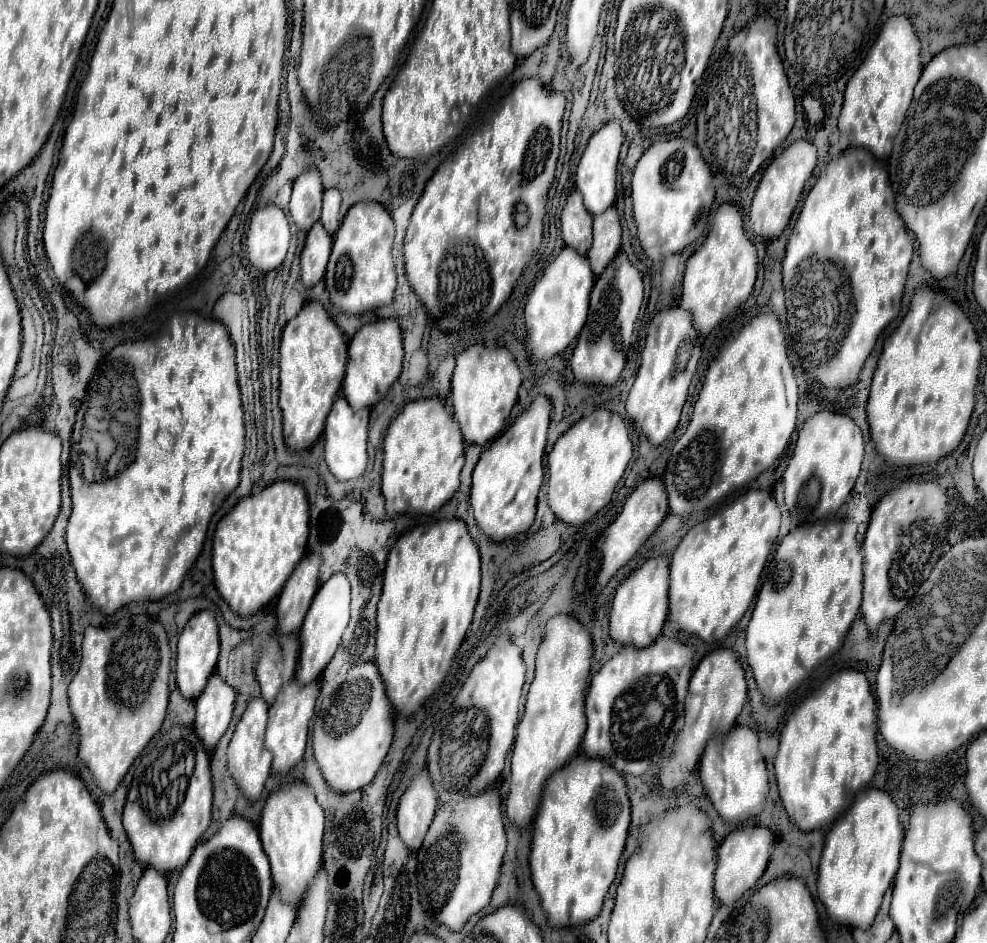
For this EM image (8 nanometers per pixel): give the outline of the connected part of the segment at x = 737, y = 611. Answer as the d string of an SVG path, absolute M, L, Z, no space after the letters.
M749 490L711 518L693 526L679 542L671 560L671 586L669 586L669 618L685 634L693 634L705 642L723 640L731 628L743 618L757 592L757 584L775 544L781 524L781 512L767 490Z

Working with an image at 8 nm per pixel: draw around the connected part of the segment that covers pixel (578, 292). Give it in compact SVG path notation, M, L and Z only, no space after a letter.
M563 248L553 262L545 266L543 276L533 286L525 304L525 326L527 326L527 350L535 356L561 354L581 332L587 320L589 294L595 284L595 276L589 268L587 256L577 254L573 248Z

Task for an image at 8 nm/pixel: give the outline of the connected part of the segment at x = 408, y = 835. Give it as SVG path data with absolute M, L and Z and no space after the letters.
M421 770L401 796L397 806L399 836L409 850L419 850L437 810L437 794L429 772Z

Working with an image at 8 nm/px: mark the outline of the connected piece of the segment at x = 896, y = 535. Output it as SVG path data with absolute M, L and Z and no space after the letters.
M903 482L877 502L863 542L865 578L861 614L871 632L877 632L885 620L895 618L929 578L945 548L945 506L947 496L935 482Z

